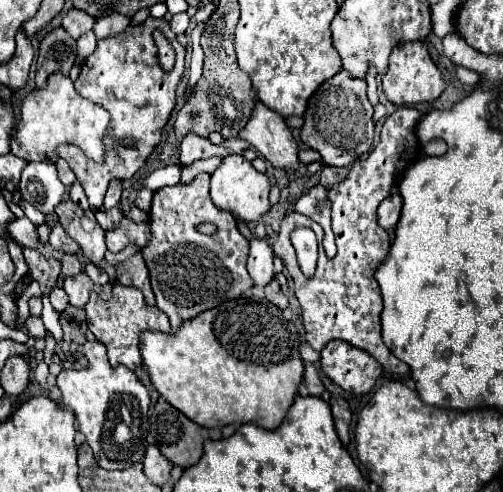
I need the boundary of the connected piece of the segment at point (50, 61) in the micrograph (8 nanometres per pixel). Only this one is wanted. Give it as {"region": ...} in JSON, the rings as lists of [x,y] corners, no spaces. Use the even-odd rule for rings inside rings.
{"region":[[[55,28],[51,30],[39,46],[39,56],[37,56],[37,72],[35,72],[35,84],[41,88],[45,80],[49,78],[51,72],[63,70],[63,74],[69,72],[77,58],[77,44],[75,40],[63,30]]]}

